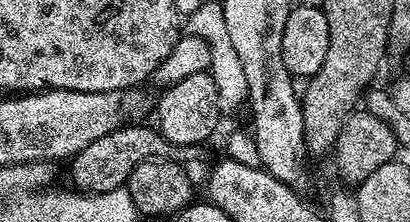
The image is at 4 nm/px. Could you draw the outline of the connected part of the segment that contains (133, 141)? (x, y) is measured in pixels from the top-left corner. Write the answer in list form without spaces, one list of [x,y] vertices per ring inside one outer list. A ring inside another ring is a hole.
[[[126,124],[115,132],[87,144],[68,163],[69,178],[72,189],[80,190],[86,194],[102,194],[112,190],[122,189],[128,183],[131,172],[139,168],[139,164],[154,160],[165,160],[190,164],[203,152],[201,146],[175,146],[161,135],[160,129],[152,125]]]

